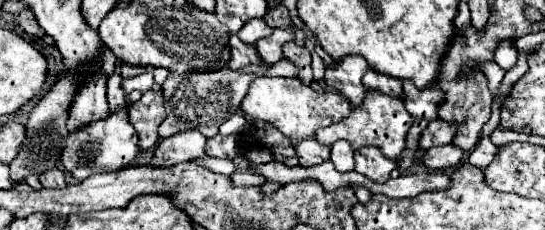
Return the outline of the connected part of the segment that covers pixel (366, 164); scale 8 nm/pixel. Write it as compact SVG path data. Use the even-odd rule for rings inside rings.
M362 147L354 153L354 159L356 171L374 183L386 183L386 179L390 179L390 171L396 167L396 163L386 159L378 147Z

